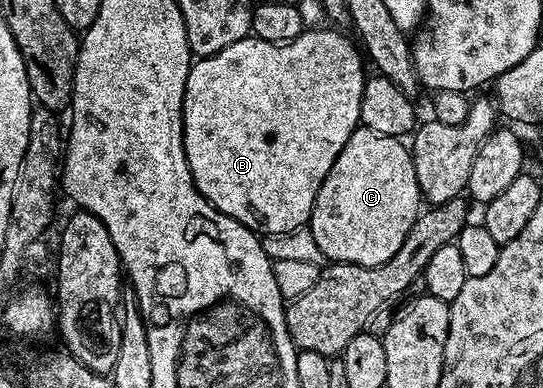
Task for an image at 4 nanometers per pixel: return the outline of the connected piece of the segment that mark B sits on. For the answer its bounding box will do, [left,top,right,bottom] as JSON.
[181,29,367,235]

